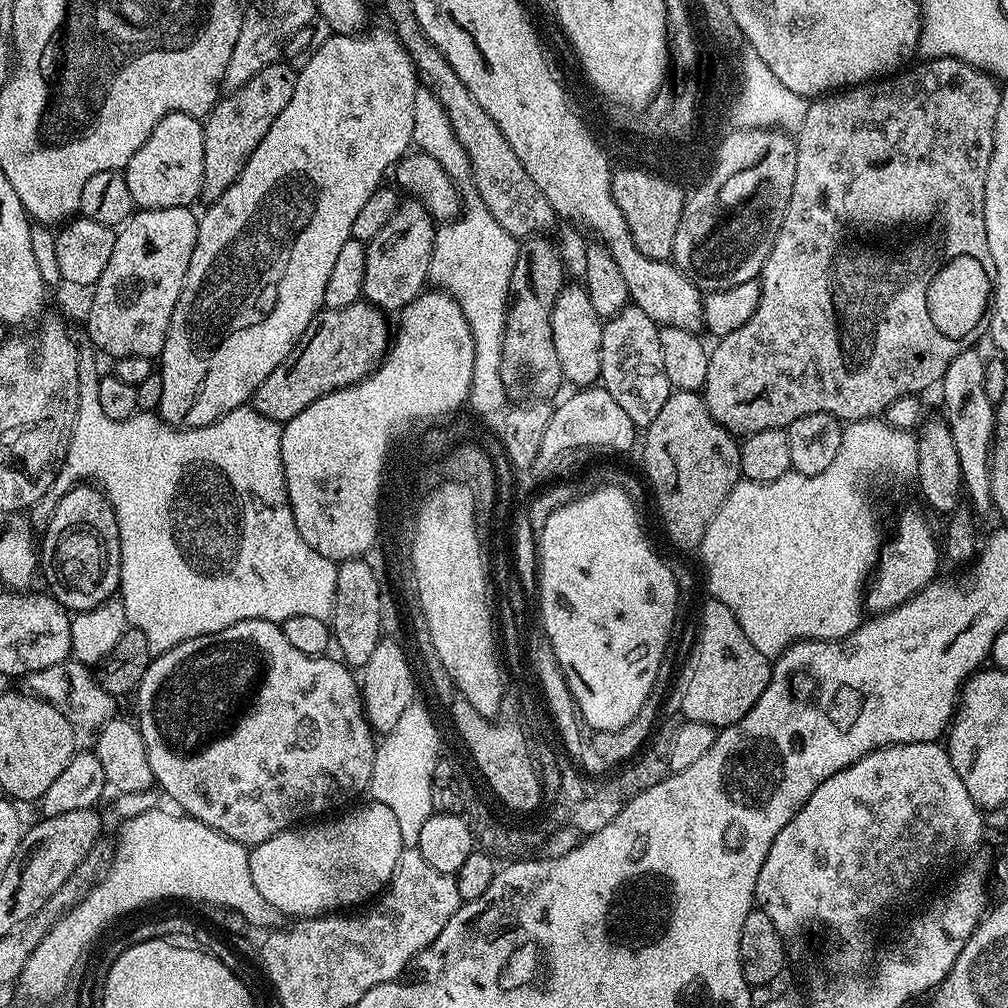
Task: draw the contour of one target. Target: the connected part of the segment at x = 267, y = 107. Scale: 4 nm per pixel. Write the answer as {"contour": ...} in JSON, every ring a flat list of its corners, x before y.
{"contour":[[284,63,266,66,266,70,254,74,254,78,250,78,250,82,246,82,241,88,231,89,227,94,221,95,203,121,201,201,211,202,222,198,222,194,234,183,238,174,242,174,258,142,266,138,266,130,270,130,274,118,278,118,278,114,286,110,286,102,290,102,294,94,297,69]]}

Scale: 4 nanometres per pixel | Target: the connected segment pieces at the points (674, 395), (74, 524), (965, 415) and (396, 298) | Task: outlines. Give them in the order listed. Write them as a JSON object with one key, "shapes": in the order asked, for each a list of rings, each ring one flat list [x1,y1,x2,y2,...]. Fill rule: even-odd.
{"shapes":[[[673,390,662,405,658,418,654,418,654,422,643,429,642,448,643,444,644,468,648,471,646,480,651,495,653,492,664,503,664,528,669,538,680,548,699,549,710,522,714,522,714,514,722,510,722,502,726,502,730,490,734,490,734,486,742,479,740,440,712,417,700,392]],[[80,482,52,508,52,517,44,528,44,540,38,544,38,572,48,583,47,591,69,613,85,612,117,595,120,587,120,535,110,502,99,487]],[[976,350,958,354,946,374,938,381,940,396,944,399,943,419,948,421,950,434,954,434,954,446,958,450,958,466,962,466,963,491,972,501,973,513,993,511,990,496,990,458,992,457,992,438,996,429,996,410,986,398,985,357,979,356]],[[401,199,398,210,394,210,394,218,374,234,372,240,366,244,366,276,362,278,363,299,373,304,385,314,399,314,410,302,414,302,421,292,425,291,429,283,428,271,430,270,430,258,434,250,434,238,437,225,432,215,414,199]]]}

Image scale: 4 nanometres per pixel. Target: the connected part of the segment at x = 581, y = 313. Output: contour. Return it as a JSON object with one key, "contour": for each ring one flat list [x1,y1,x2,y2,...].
{"contour":[[572,282,565,283,564,289,558,294,558,298,554,302,554,310,552,311,552,329,554,330,554,350,558,350,558,362,562,366,562,374,564,375,564,380,567,383,572,383,576,385,572,386,592,386,599,381,600,378,600,367,602,366,602,330,604,329,604,325,602,323,602,318,597,314,594,310,593,304,590,302,590,294,587,290,584,289,583,283,576,282,576,284,572,284]]}

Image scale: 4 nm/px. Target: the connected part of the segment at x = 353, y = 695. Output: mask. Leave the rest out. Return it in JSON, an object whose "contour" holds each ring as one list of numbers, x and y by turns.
{"contour":[[270,620,234,622,234,626,226,626,226,630,190,638,170,650,159,653,149,664,139,688,134,693,136,712,140,715,138,729,158,788,160,786,161,790,177,804,175,807,181,813,191,816,193,820,202,822,213,828,215,832,221,832,226,838,245,846,266,842,266,838,274,838,274,834,285,832,286,829,301,822,327,817,335,813,332,812,335,808,340,810,351,805,359,792,367,793,378,744,375,739,372,741,374,732,364,716,361,685,353,669,339,659,331,660,330,657,331,655,328,654,323,656,302,654,302,650,297,650,288,641,283,627]]}

